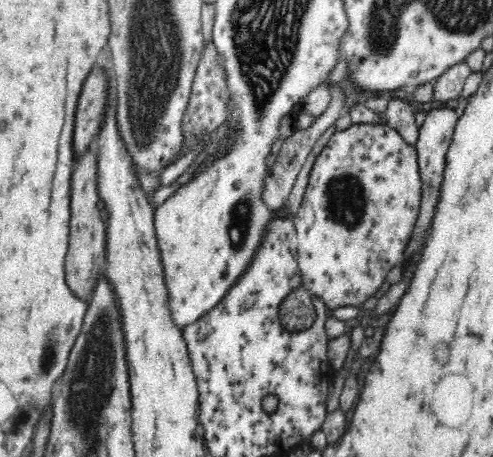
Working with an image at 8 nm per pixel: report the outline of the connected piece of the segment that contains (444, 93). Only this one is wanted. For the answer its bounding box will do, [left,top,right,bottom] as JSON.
[432,62,471,103]

